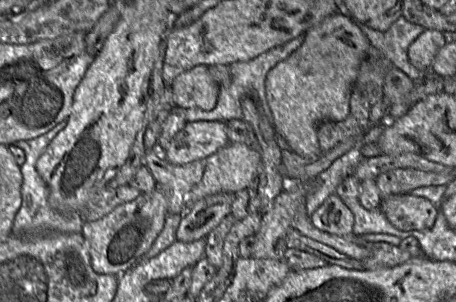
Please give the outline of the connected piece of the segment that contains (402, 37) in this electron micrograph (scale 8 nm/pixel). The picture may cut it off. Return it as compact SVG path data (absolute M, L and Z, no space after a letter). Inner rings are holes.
M399 17L386 31L376 31L358 24L370 45L383 54L394 67L403 71L414 82L423 80L431 72L421 72L408 59L409 45L425 31L420 25Z

